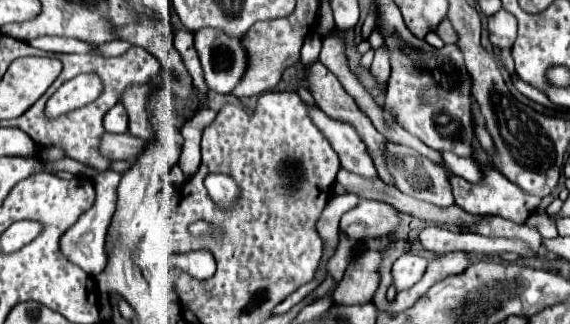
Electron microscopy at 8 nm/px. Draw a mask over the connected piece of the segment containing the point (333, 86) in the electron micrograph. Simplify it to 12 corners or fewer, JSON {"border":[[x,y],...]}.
{"border":[[324,64],[310,66],[316,104],[332,120],[350,124],[366,144],[384,184],[386,136]]}

